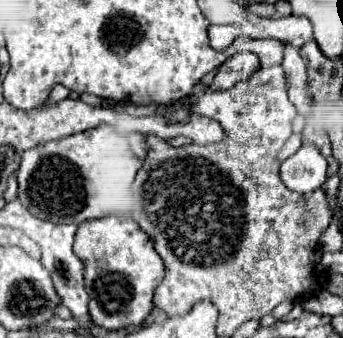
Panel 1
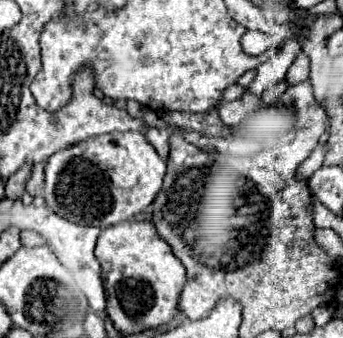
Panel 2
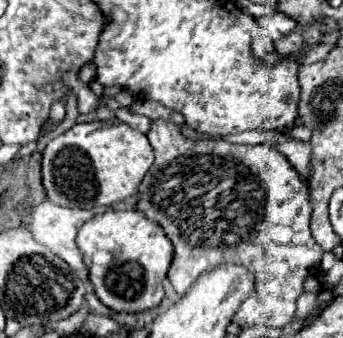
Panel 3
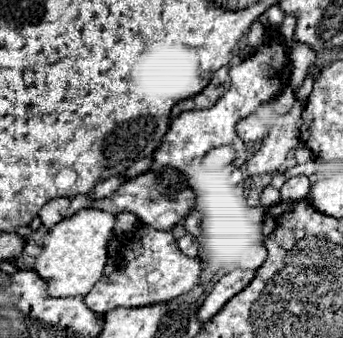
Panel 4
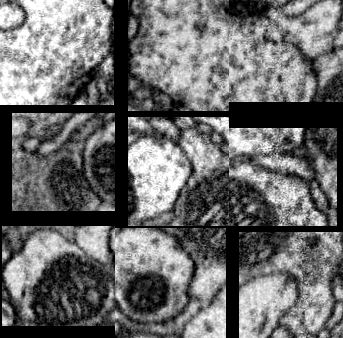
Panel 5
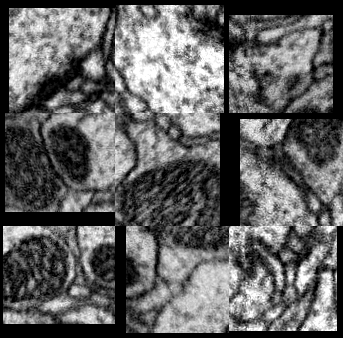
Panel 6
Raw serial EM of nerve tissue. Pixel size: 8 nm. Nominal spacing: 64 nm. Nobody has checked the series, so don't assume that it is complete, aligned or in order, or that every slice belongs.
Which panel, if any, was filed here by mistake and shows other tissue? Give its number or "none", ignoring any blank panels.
4

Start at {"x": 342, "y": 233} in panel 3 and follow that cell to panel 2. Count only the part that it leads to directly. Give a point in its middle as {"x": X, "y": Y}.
{"x": 330, "y": 184}

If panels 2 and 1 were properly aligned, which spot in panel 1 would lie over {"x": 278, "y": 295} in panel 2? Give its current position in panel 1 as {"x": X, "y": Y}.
{"x": 255, "y": 285}

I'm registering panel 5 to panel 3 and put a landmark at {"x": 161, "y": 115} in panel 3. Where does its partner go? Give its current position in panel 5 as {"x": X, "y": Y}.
{"x": 196, "y": 126}

